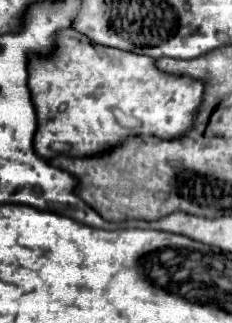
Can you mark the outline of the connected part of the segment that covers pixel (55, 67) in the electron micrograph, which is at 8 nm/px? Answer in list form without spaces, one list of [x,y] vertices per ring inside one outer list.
[[[75,30],[57,34],[57,48],[49,58],[33,58],[29,62],[29,88],[39,120],[35,152],[45,160],[55,158],[57,154],[79,158],[103,154],[109,146],[121,146],[127,136],[155,136],[161,140],[179,138],[193,128],[205,92],[205,84],[197,78],[165,74],[155,66],[153,58],[89,42],[89,38]]]

